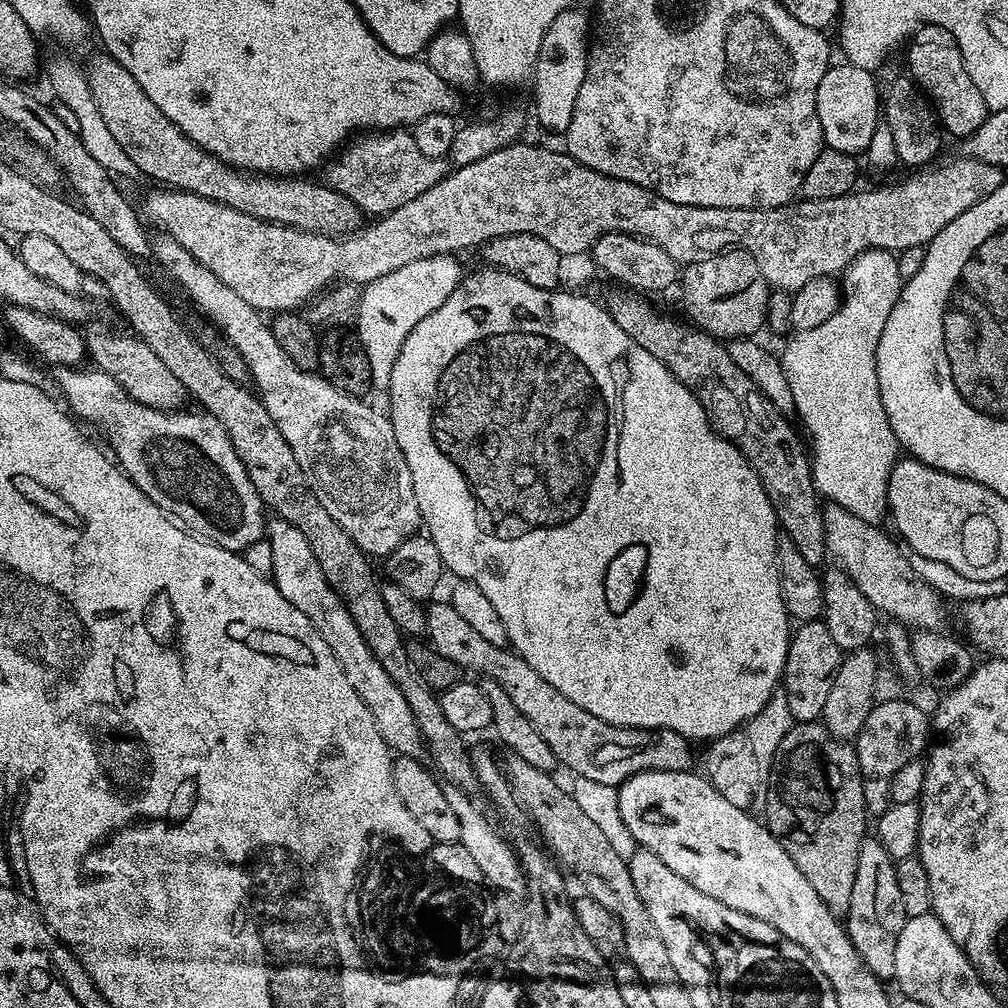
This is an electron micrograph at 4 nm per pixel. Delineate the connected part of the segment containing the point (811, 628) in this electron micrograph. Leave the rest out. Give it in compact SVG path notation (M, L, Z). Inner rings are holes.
M823 619L805 620L797 628L800 629L791 633L788 642L782 689L796 722L816 722L823 717L826 697L840 669L842 649L830 638L830 630L826 630Z

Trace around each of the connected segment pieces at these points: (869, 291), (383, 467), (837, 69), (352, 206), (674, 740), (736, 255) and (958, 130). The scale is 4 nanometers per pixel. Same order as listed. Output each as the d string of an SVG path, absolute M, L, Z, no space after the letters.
M869 248L853 258L842 273L842 303L837 311L814 329L796 332L782 351L786 382L790 382L790 394L794 396L795 415L800 416L805 430L812 435L810 463L817 493L827 503L842 506L842 510L848 510L854 518L874 525L879 525L880 515L885 515L888 475L898 459L896 435L882 406L876 369L878 338L882 338L882 330L886 330L886 318L890 318L890 310L894 310L902 287L900 264L896 260L899 259L893 253L881 248Z
M163 234L151 237L152 260L160 263L168 271L172 280L180 283L180 288L224 331L231 347L244 359L248 367L248 375L255 391L264 404L264 409L274 418L274 426L282 430L282 438L286 438L286 446L294 450L294 458L298 458L298 466L302 466L302 474L310 486L312 493L326 506L330 518L350 534L350 538L369 557L387 558L406 538L417 535L422 521L418 510L418 498L414 498L414 478L410 478L410 466L406 466L406 458L402 458L402 450L398 446L398 438L394 438L394 426L391 419L383 411L375 412L363 399L347 396L339 392L334 385L316 372L301 372L294 362L278 346L269 321L265 319L259 308L250 306L250 302L242 302L222 278L210 274L206 266L188 250L178 246L174 238Z
M847 62L833 63L818 82L816 105L818 122L822 122L825 145L856 156L867 153L874 126L882 120L882 92L876 89L877 77Z
M99 55L89 58L86 69L88 85L94 94L94 106L98 106L98 114L102 114L118 146L122 146L122 150L130 154L130 162L138 166L141 177L149 176L156 180L152 182L157 185L193 192L242 214L303 232L339 238L356 232L365 223L365 213L359 206L325 183L315 184L308 180L312 178L283 178L245 172L214 158L214 154L202 150L202 146L186 138L186 134L182 134L182 130L178 130L178 126L174 126L174 122L170 122L170 118L166 118L166 114L162 114L150 98L146 98L146 90L134 82L126 66L110 55Z
M432 602L426 608L426 640L433 650L442 654L442 658L450 658L462 670L473 668L481 672L481 677L498 682L502 690L506 690L510 702L522 710L526 717L542 734L546 746L554 750L557 761L564 764L572 774L595 782L619 786L634 774L650 770L670 770L682 772L693 767L693 745L681 732L669 728L623 728L610 722L602 722L602 718L594 718L594 714L582 710L582 706L570 702L566 694L562 694L534 666L530 666L511 647L499 648L480 637L460 615L454 610L451 602L436 604Z
M725 250L705 255L703 260L695 260L692 264L683 265L678 276L678 289L684 299L684 308L688 311L687 319L701 332L715 336L721 342L737 340L743 336L755 337L756 331L766 324L768 314L768 297L770 289L766 278L762 278L762 270L758 270L758 262L748 252Z
M925 24L916 29L907 41L908 72L907 75L916 81L917 88L930 101L941 129L952 136L967 138L986 122L990 110L978 90L974 86L974 78L966 70L966 62L960 53L958 42L950 30L937 24Z

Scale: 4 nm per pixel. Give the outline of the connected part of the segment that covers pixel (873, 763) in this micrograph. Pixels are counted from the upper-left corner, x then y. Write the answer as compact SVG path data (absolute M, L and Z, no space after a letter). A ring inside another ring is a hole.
M907 698L882 700L872 705L870 718L866 718L866 726L862 726L862 730L856 735L854 747L860 773L864 779L864 806L873 817L879 818L888 809L892 799L890 786L894 774L898 774L898 770L902 770L902 766L906 766L906 762L917 759L929 747L929 744L930 716L927 711L924 713L918 705L911 704Z

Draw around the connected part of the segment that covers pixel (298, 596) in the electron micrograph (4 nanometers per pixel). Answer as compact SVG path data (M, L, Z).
M272 518L266 524L266 538L270 542L270 551L274 564L270 577L276 589L306 618L310 618L310 626L322 634L322 642L330 646L334 658L342 666L346 679L354 690L358 690L358 698L366 702L366 710L374 718L374 726L378 726L378 734L386 742L386 746L393 753L402 756L415 756L417 758L425 755L424 740L418 730L418 722L414 722L414 710L410 710L410 702L402 695L402 690L386 674L382 662L374 658L370 646L366 646L366 638L362 638L362 630L354 622L350 610L344 604L344 600L330 586L326 574L322 574L322 566L318 566L318 558L314 558L314 550L310 550L310 542L298 531L298 526L290 526L290 522L279 518Z

